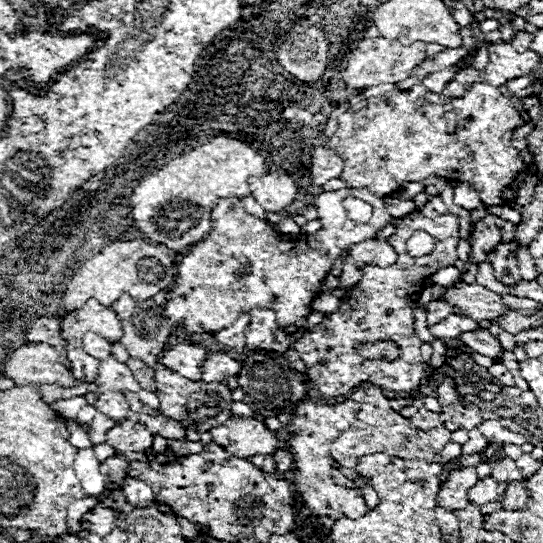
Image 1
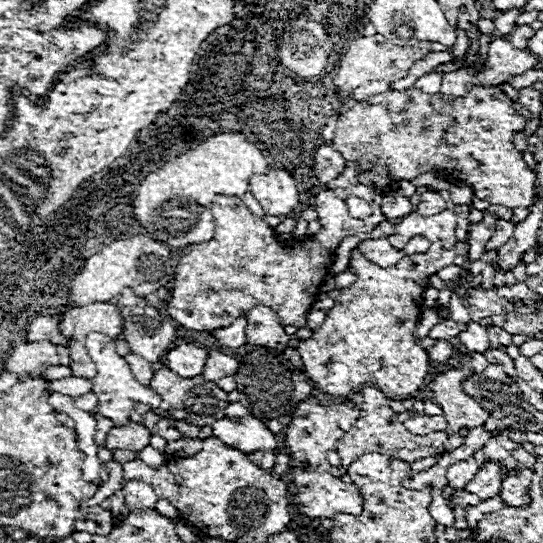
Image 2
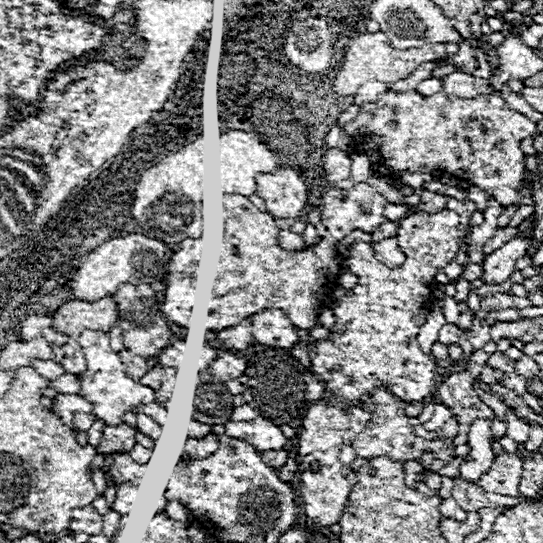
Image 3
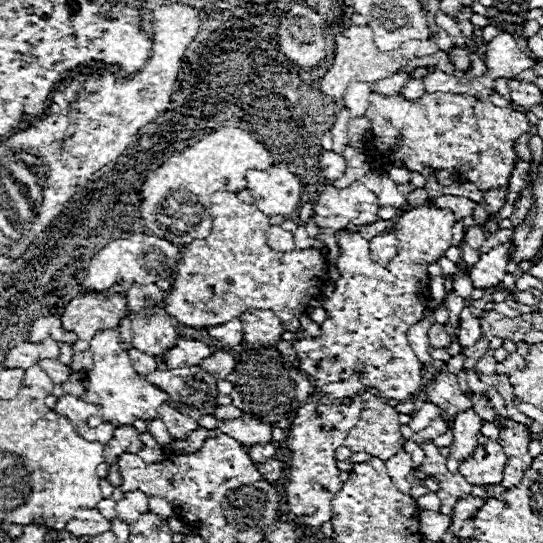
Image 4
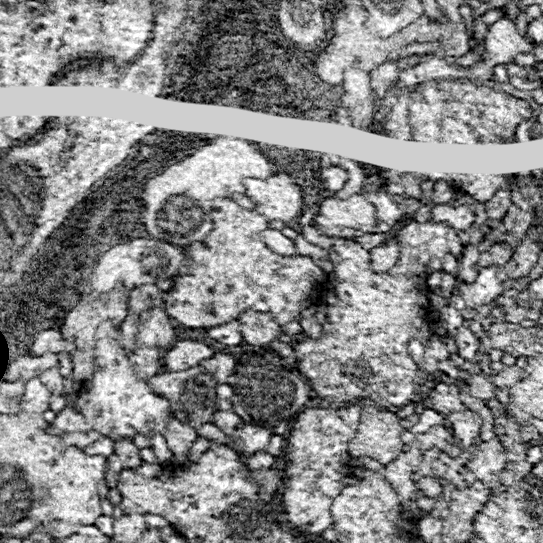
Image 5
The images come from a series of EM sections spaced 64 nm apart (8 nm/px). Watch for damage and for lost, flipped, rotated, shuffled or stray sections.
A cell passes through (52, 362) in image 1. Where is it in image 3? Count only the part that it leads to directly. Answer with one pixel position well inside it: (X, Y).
(21, 354)

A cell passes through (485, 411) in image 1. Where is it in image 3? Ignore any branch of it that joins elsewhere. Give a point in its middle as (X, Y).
(517, 404)

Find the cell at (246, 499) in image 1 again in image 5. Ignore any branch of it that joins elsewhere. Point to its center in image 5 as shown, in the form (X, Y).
(211, 504)

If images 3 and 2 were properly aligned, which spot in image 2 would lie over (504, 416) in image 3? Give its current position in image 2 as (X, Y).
(491, 414)

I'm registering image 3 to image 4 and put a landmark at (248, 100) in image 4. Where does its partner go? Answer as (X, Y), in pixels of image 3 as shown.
(253, 101)

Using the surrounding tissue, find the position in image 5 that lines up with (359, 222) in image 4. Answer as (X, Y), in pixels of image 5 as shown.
(359, 233)

